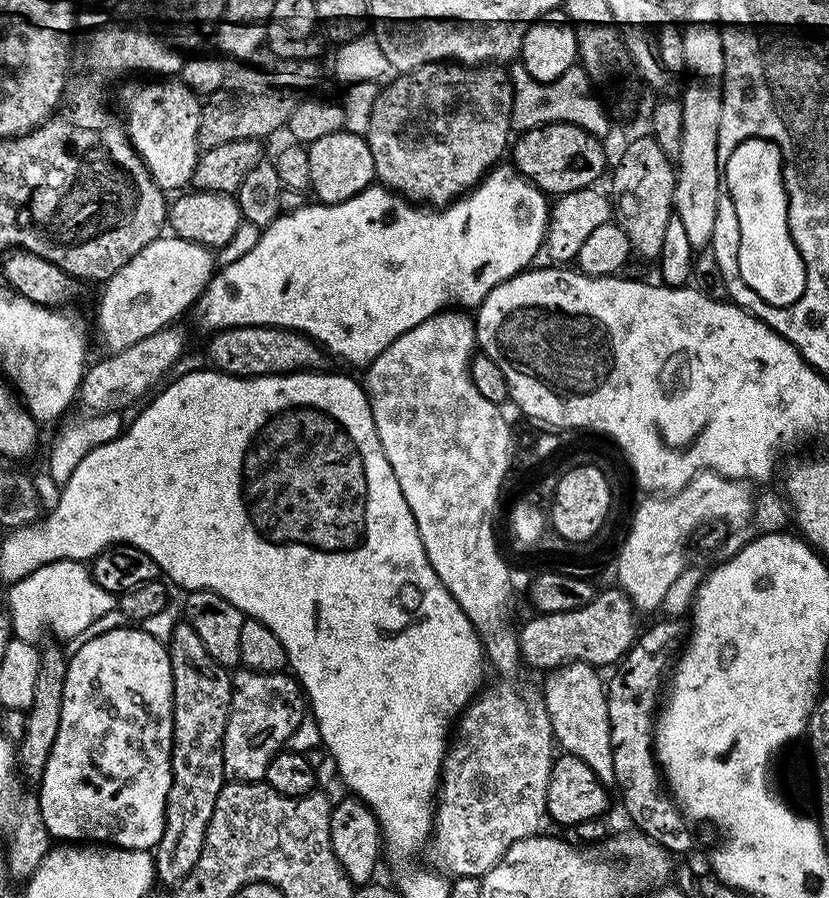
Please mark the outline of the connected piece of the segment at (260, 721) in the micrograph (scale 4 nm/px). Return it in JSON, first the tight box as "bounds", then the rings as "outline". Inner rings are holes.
{"bounds":[224,672,306,782],"outline":[[[283,672],[231,673],[232,701],[224,735],[224,775],[232,782],[264,780],[270,762],[306,718],[306,697],[295,677]]]}

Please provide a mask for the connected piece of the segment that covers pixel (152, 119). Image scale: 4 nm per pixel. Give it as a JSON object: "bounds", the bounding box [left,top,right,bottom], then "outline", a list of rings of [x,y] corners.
{"bounds":[120,78,202,185],"outline":[[[160,78],[152,83],[156,84],[124,88],[120,92],[120,100],[124,103],[122,120],[128,140],[136,147],[137,154],[143,158],[144,165],[157,184],[191,185],[194,166],[202,151],[198,142],[201,97],[176,78]]]}

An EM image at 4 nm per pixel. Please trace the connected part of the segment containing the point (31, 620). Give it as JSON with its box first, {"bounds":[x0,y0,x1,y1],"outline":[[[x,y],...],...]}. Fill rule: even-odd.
{"bounds":[6,560,118,642],"outline":[[[56,560],[42,566],[11,585],[7,591],[6,612],[12,618],[12,630],[18,640],[39,641],[39,636],[47,628],[52,628],[57,636],[53,637],[60,642],[72,640],[75,636],[83,637],[91,624],[98,623],[111,612],[115,613],[118,608],[117,593],[102,590],[102,586],[94,582],[89,565],[78,560]]]}

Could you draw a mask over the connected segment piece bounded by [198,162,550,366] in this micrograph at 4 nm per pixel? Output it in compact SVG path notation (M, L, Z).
M508 162L495 165L475 188L471 188L468 193L453 200L452 203L443 205L439 210L432 206L421 206L419 203L409 202L379 182L373 182L366 190L354 194L354 198L346 198L346 202L337 204L306 202L300 209L283 213L276 220L270 222L261 231L260 237L248 253L223 265L213 275L212 281L198 301L200 324L202 327L208 328L207 330L237 328L238 326L293 328L295 332L303 332L311 340L316 341L329 357L337 356L338 359L345 360L348 364L367 366L376 357L382 355L402 334L406 334L406 330L414 330L414 326L426 322L426 318L435 316L441 310L451 309L453 306L459 306L464 310L475 310L480 307L486 294L490 294L490 290L494 290L494 286L525 271L535 261L532 259L545 247L549 215L549 197L541 188L534 187L515 166Z

